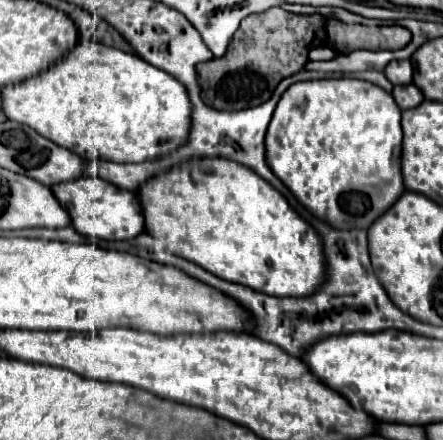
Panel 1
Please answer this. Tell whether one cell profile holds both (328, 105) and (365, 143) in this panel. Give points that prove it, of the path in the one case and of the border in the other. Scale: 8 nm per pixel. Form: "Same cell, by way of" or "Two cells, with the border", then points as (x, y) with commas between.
Same cell, by way of (360, 139)

